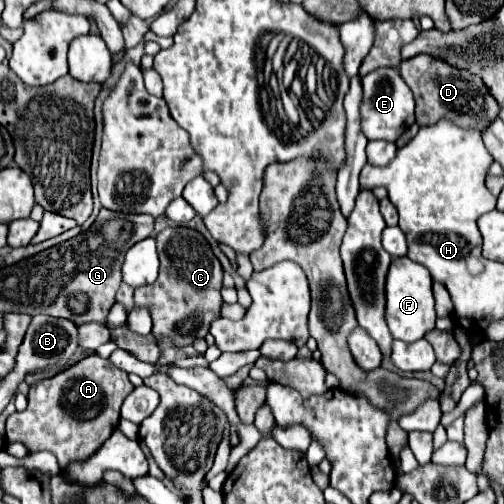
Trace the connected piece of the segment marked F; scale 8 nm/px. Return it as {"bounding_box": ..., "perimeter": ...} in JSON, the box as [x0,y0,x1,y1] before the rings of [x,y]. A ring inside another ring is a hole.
{"bounding_box":[386,257,436,343],"perimeter":[[[398,257],[390,263],[390,271],[386,277],[386,321],[392,337],[406,343],[422,339],[436,325],[432,277],[428,269],[408,257]]]}

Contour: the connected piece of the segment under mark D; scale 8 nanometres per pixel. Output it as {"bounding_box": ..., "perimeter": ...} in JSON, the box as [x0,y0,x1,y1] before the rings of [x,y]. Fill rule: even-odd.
{"bounding_box":[400,55,498,131],"perimeter":[[[416,55],[412,59],[406,59],[400,63],[400,75],[404,77],[406,85],[412,89],[416,99],[416,123],[420,127],[434,125],[442,117],[452,121],[454,125],[460,125],[462,129],[476,129],[484,131],[496,117],[498,117],[498,103],[488,93],[488,87],[480,77],[474,73],[466,73],[464,69],[456,69],[438,57],[432,55]]]}

